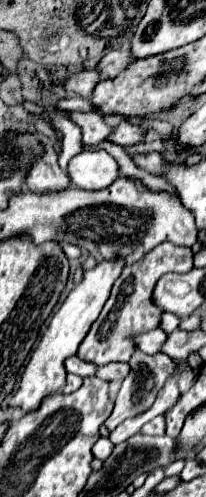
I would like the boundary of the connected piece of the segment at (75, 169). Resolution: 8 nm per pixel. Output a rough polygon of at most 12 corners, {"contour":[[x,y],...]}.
{"contour":[[84,149],[68,165],[80,189],[106,189],[118,179],[116,159]]}

